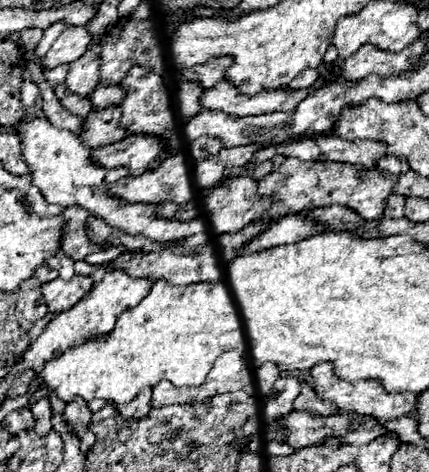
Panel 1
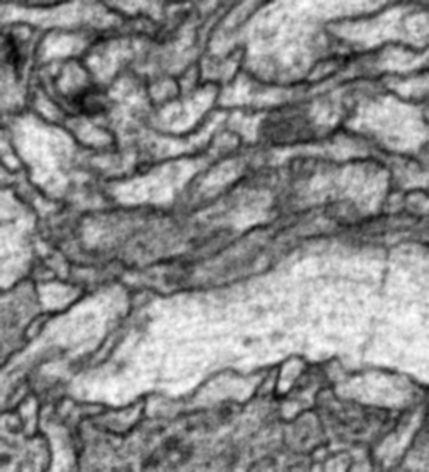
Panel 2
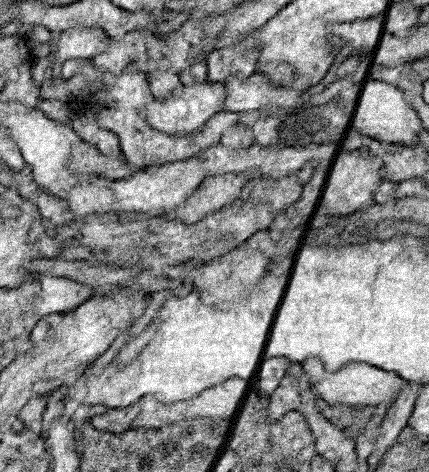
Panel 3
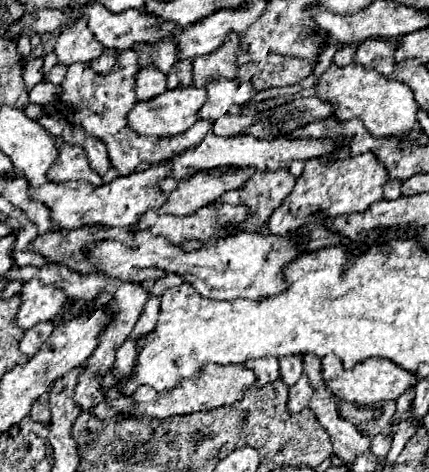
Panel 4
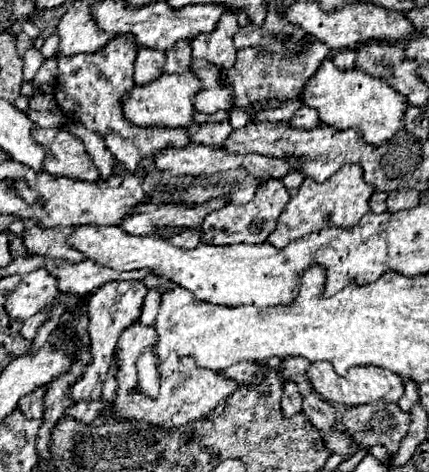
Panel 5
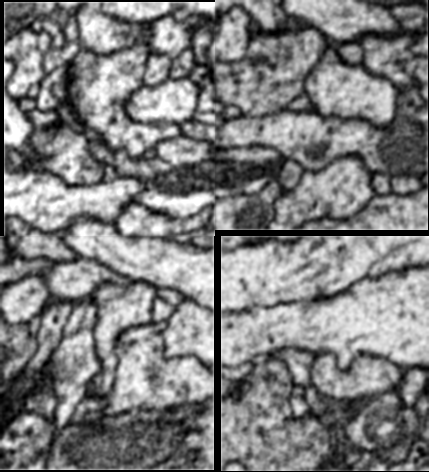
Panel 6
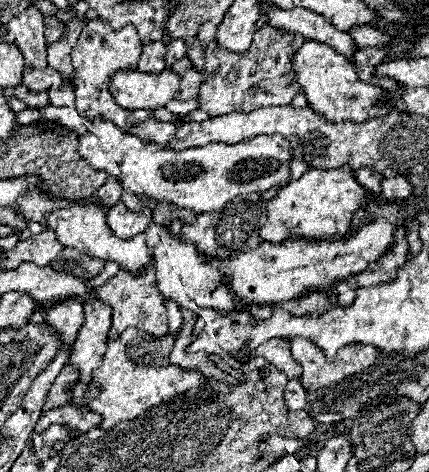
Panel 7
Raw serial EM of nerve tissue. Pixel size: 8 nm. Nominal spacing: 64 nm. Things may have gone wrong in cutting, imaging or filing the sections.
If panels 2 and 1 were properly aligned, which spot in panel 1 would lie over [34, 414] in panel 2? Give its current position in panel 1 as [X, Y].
[46, 412]

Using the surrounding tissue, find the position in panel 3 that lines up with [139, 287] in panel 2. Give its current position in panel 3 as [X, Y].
[156, 288]

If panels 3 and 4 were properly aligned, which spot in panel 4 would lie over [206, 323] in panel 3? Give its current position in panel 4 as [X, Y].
[201, 311]

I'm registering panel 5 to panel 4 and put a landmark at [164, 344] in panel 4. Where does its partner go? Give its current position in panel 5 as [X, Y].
[156, 345]

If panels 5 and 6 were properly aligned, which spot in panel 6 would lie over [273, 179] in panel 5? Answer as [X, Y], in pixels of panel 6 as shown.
[270, 168]

